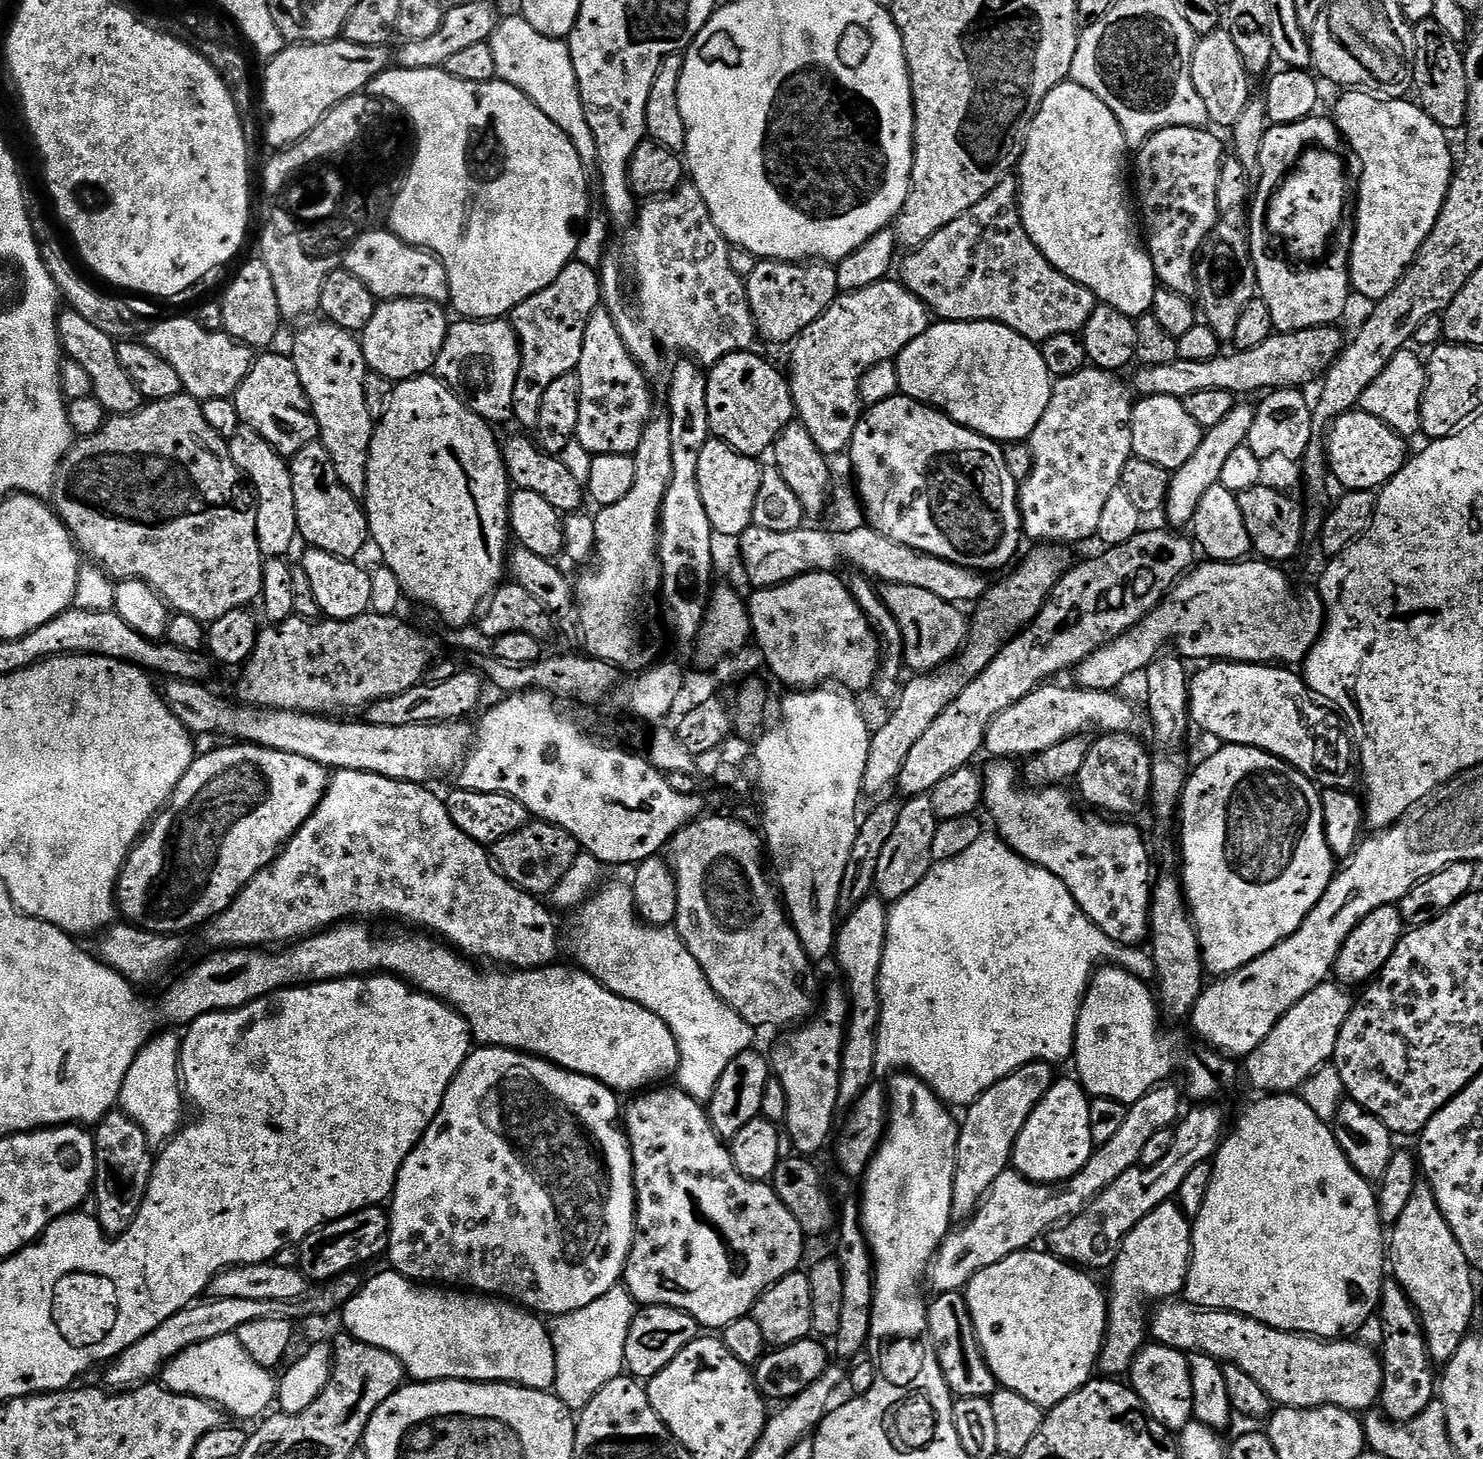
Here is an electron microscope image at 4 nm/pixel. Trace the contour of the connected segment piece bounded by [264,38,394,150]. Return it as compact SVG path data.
M343 38L321 44L289 43L264 68L264 108L268 111L268 125L264 136L269 149L279 150L302 139L338 102L361 95L368 84L378 78L393 63L394 56L383 44L358 46Z

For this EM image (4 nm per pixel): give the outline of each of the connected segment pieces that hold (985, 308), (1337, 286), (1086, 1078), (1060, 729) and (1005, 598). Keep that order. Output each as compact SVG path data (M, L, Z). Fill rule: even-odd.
M1006 178L1002 182L998 182L998 186L994 186L994 190L990 190L990 194L986 194L986 198L982 198L982 202L978 202L974 206L970 206L970 210L966 210L966 214L958 214L958 218L954 218L954 222L950 222L950 226L942 226L942 230L938 230L938 234L934 234L934 238L927 240L924 245L915 250L909 251L908 256L899 265L900 276L899 283L907 288L910 294L914 294L927 306L929 313L933 317L939 318L944 322L967 322L969 320L986 320L989 324L1000 324L1009 332L1015 334L1021 341L1033 340L1036 346L1044 343L1046 338L1054 338L1054 334L1077 334L1083 333L1086 322L1090 318L1090 314L1094 314L1097 306L1097 298L1093 292L1086 286L1082 286L1077 280L1071 280L1066 274L1062 274L1058 269L1045 258L1038 250L1038 246L1034 246L1034 242L1030 238L1030 234L1026 234L1026 226L1020 217L1020 186L1015 179Z
M1267 231L1252 232L1252 261L1256 267L1256 283L1259 299L1270 306L1270 318L1277 333L1297 332L1307 328L1326 328L1335 325L1348 308L1348 299L1353 295L1352 285L1344 288L1344 262L1349 258L1340 252L1324 272L1288 272L1280 260L1272 260L1274 240Z
M1101 966L1093 972L1080 1004L1074 1049L1075 1075L1089 1097L1114 1098L1131 1106L1151 1088L1171 1081L1172 1071L1180 1067L1188 1075L1188 1092L1196 1102L1211 1101L1208 1099L1218 1095L1220 1088L1235 1082L1235 1063L1227 1055L1208 1046L1188 1048L1178 1033L1160 1032L1160 1020L1153 989L1134 973L1119 966Z
M1045 682L1036 688L1022 702L1014 702L1002 714L998 714L988 724L988 732L984 735L984 748L992 758L1027 758L1039 752L1050 750L1050 746L1058 746L1066 738L1083 736L1088 727L1097 728L1097 733L1111 732L1135 733L1136 708L1127 704L1115 691L1091 692L1089 688L1071 686L1063 688L1060 682Z
M1040 544L1024 561L1019 561L1020 569L1009 580L1001 584L993 583L982 599L975 605L976 613L971 613L968 642L960 649L955 660L949 660L934 672L913 675L912 681L901 687L888 721L872 732L870 750L866 758L866 774L864 775L863 795L876 796L895 785L898 774L902 770L902 762L910 755L910 746L918 743L918 738L930 730L934 718L966 690L969 680L978 678L996 655L1004 649L1008 641L1024 631L1032 623L1054 590L1056 583L1073 567L1074 559L1067 547L1062 544Z

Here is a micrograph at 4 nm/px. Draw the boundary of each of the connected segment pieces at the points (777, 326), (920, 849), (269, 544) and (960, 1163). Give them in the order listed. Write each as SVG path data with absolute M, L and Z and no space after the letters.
M760 260L754 266L754 272L746 278L748 301L752 317L756 323L759 339L769 340L772 344L791 345L841 295L838 286L838 274L835 267L828 262L793 262L791 260Z
M931 795L913 796L903 801L898 814L898 826L894 826L894 834L882 846L882 858L878 858L878 874L876 875L875 895L885 902L901 900L932 868L934 863L934 830L937 826Z
M241 430L228 441L230 458L250 481L256 498L256 533L260 553L266 558L287 557L292 543L297 543L298 514L294 510L294 482L288 469L289 461L279 456L263 438L251 430Z
M1036 1060L994 1082L990 1090L983 1092L973 1104L967 1105L965 1112L968 1113L965 1114L964 1120L962 1116L960 1124L956 1177L952 1191L952 1214L957 1221L969 1220L988 1195L990 1186L994 1186L998 1174L1009 1171L1018 1134L1022 1134L1026 1118L1030 1118L1038 1102L1042 1102L1044 1095L1051 1090L1054 1083L1052 1072L1053 1065Z

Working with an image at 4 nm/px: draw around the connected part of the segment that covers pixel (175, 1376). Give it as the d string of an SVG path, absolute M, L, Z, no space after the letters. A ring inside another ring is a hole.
M234 1334L210 1338L210 1342L198 1342L198 1346L182 1350L164 1367L162 1384L171 1392L209 1400L227 1415L229 1412L237 1416L232 1417L237 1421L252 1420L260 1415L263 1417L278 1396L277 1377L269 1369L258 1366L258 1362L254 1362L254 1358L242 1350L242 1342L238 1342Z

